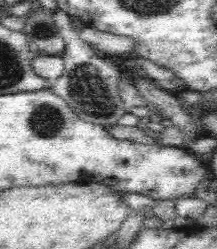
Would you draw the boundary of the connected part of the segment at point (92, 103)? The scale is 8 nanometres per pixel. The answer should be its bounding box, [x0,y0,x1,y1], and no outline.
[51,24,128,127]

